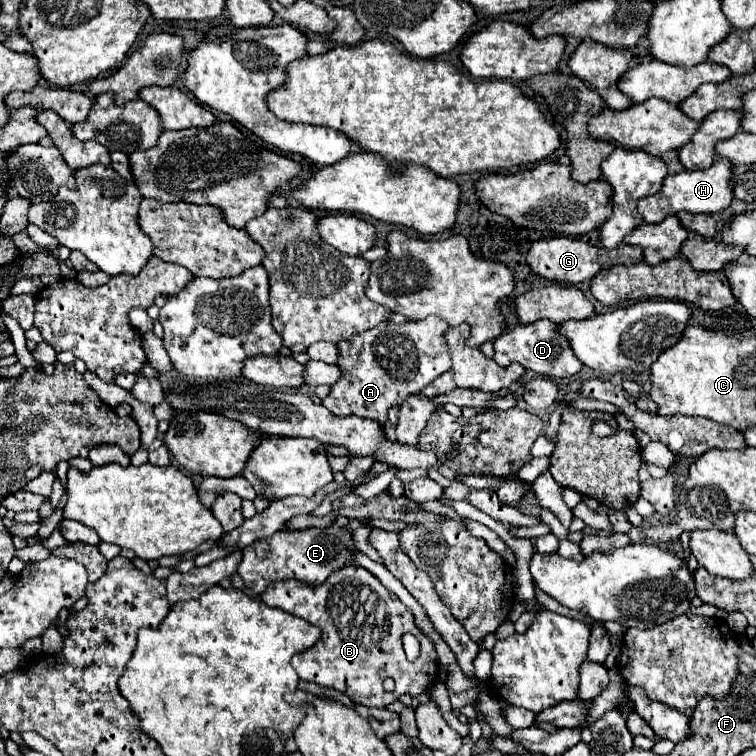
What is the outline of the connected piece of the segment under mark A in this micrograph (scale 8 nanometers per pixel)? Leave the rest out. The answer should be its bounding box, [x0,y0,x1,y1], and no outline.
[322,316,450,428]

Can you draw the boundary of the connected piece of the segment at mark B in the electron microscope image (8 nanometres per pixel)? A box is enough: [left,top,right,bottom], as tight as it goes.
[260,564,440,708]

